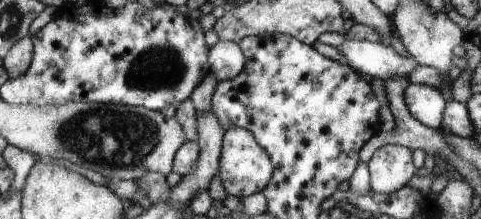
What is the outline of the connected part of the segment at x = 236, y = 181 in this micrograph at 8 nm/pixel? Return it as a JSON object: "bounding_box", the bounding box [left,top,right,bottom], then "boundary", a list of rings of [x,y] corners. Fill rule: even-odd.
{"bounding_box":[219,128,274,199],"boundary":[[[239,128],[226,130],[223,136],[219,174],[228,196],[243,199],[262,192],[273,180],[274,164],[270,154],[250,131]]]}

